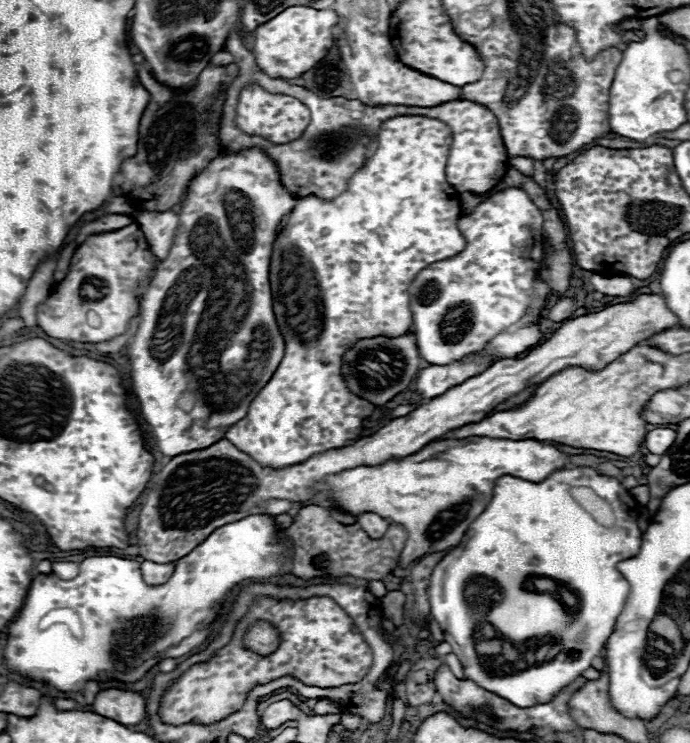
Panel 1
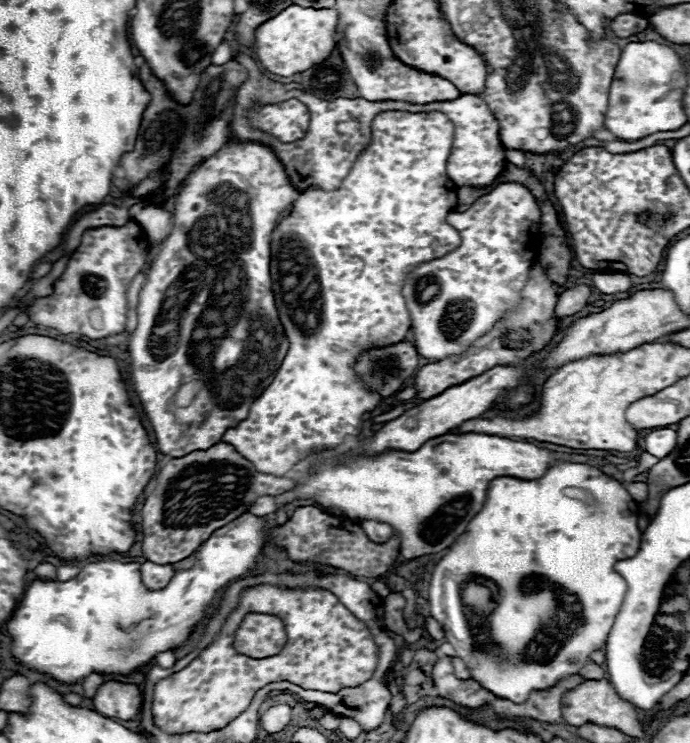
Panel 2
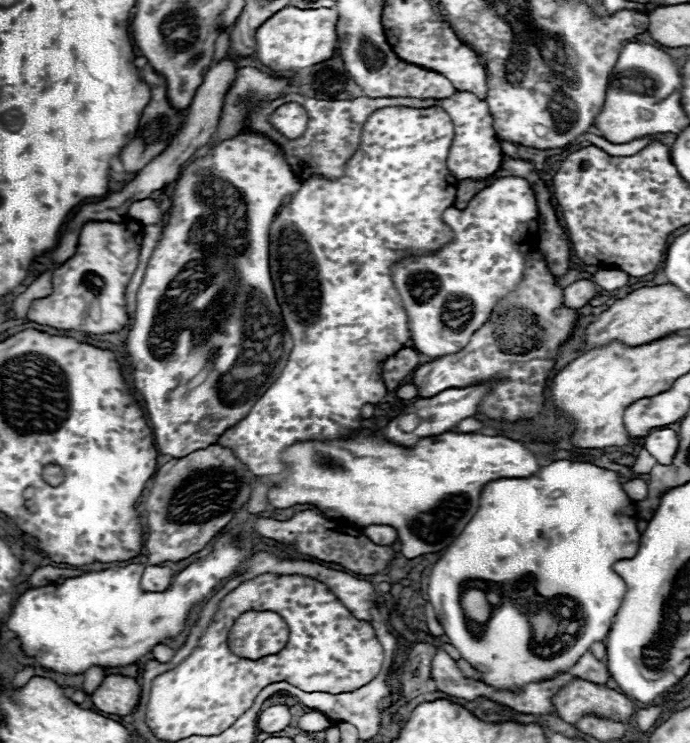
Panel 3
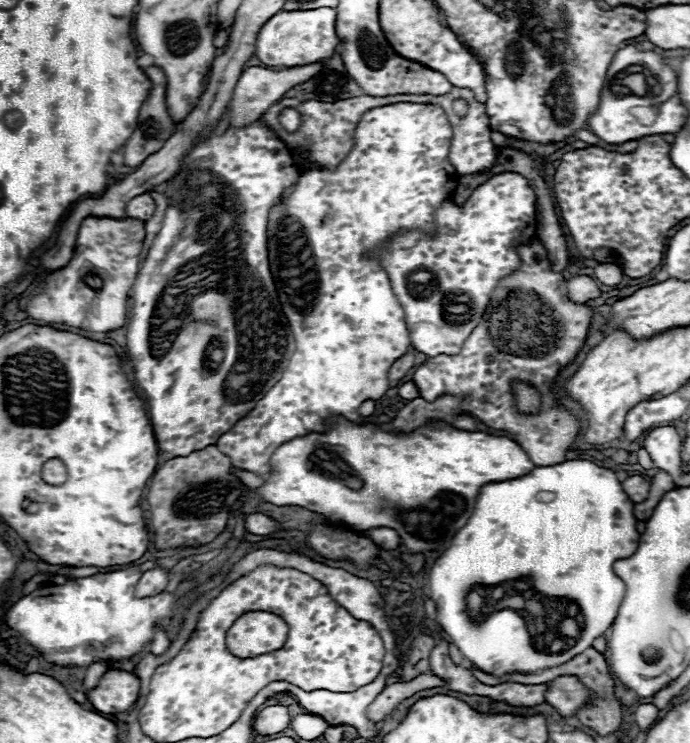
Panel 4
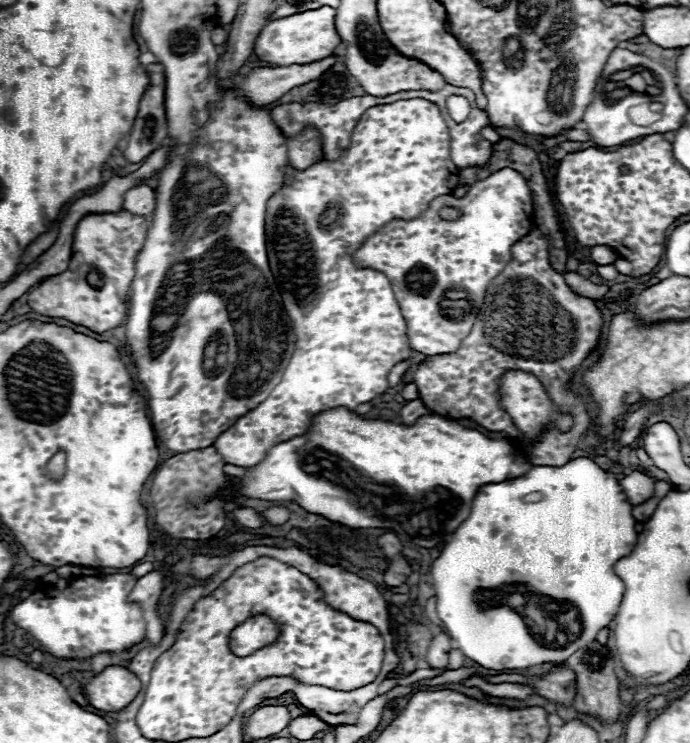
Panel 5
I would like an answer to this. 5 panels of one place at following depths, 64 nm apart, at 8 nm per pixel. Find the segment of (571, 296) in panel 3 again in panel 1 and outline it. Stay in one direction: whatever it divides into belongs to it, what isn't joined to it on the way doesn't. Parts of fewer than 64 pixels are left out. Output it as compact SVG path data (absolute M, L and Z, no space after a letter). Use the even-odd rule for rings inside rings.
M560 298L560 300L556 302L556 306L550 308L550 312L548 312L548 320L550 320L550 322L562 322L562 320L568 320L570 314L572 314L574 310L576 310L574 300Z

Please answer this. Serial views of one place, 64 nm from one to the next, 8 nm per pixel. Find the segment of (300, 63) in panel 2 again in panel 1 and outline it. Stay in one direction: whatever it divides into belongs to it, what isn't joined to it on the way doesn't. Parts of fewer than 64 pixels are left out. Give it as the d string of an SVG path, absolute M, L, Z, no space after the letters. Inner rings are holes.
M290 6L266 24L260 24L254 30L254 60L256 66L270 78L290 80L294 76L302 76L302 72L310 70L326 52L332 48L332 32L330 28L338 22L338 14L334 10L314 10L310 6Z

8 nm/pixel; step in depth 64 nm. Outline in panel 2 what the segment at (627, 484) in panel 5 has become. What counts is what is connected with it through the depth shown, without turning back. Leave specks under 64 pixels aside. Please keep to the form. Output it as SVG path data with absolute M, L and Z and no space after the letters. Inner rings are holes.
M634 482L634 484L628 484L626 490L630 492L630 496L636 500L636 502L644 502L648 498L648 488L644 482Z

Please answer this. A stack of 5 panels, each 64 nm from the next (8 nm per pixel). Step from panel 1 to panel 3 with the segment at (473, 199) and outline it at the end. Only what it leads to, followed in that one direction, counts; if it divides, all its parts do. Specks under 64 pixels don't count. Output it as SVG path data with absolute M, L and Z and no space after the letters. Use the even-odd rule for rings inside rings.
M462 180L462 182L458 184L458 192L456 192L456 202L454 202L454 206L456 206L458 210L464 210L464 208L468 206L468 202L470 202L486 184L490 184L490 180L480 180L480 182L476 182L476 180Z

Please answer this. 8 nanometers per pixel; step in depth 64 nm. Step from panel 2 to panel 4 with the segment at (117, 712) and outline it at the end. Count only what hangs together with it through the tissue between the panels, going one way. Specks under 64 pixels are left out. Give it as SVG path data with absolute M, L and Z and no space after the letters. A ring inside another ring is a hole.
M108 670L96 688L88 694L92 706L104 714L120 714L128 712L138 700L140 680L134 674L122 670Z

